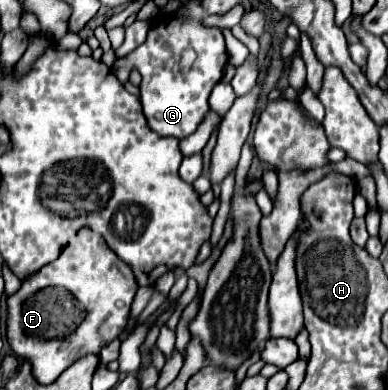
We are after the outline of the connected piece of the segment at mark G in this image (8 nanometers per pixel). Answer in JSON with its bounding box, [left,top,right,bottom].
[113,16,229,140]

